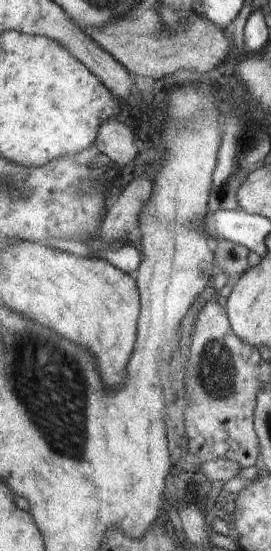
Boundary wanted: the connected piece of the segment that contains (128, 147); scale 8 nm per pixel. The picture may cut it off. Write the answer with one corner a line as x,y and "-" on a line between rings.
115,118
107,119
100,125
94,145
114,163
126,165
139,154
137,142
132,130
120,118

